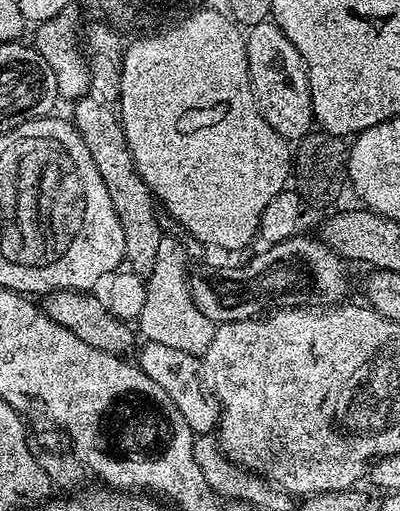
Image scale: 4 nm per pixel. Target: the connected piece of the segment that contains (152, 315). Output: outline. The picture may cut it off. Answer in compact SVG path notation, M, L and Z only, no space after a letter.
M164 233L158 246L157 263L154 265L153 272L148 276L145 282L145 301L142 311L138 318L138 324L144 331L148 331L146 336L147 342L157 343L158 345L170 345L170 349L182 349L182 353L190 353L191 355L203 356L205 349L210 345L210 341L214 337L217 324L210 321L210 317L206 317L203 313L195 313L194 321L188 321L188 311L190 315L190 291L187 286L175 287L174 284L184 275L184 266L188 263L188 255L185 247L170 233Z

